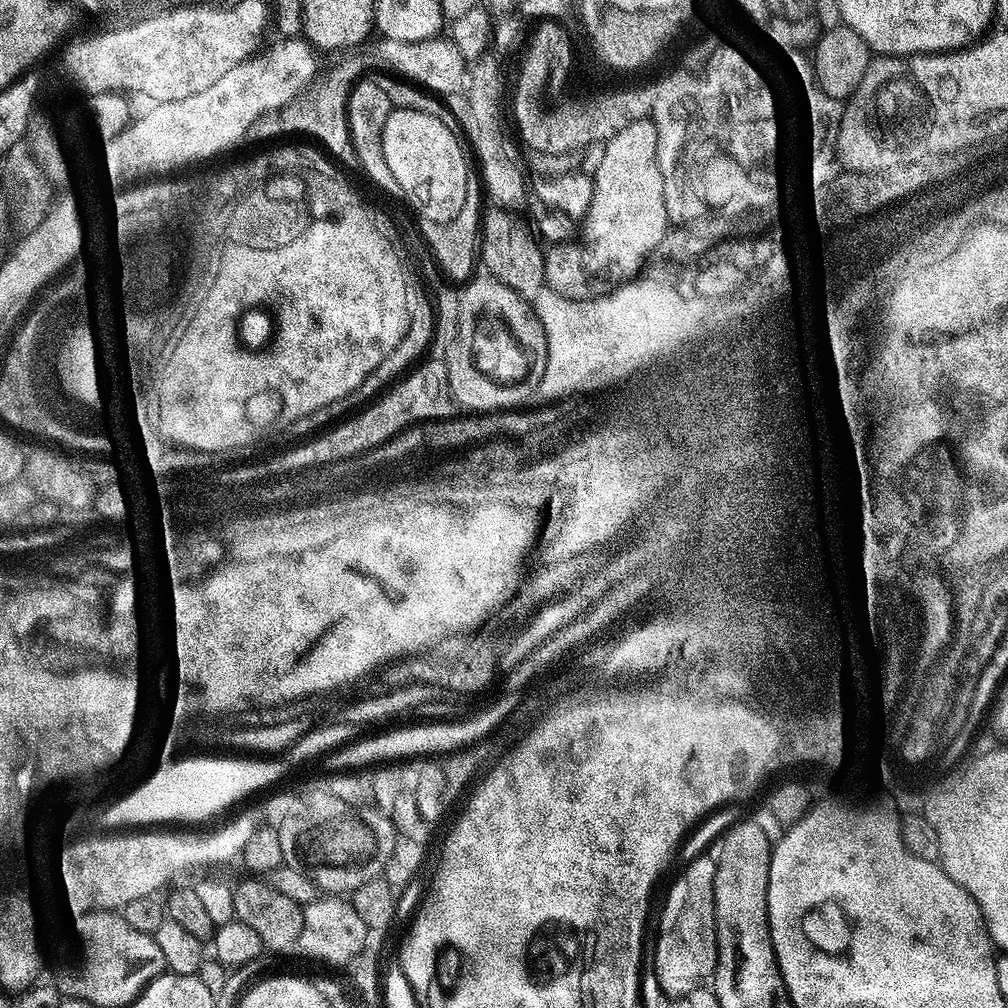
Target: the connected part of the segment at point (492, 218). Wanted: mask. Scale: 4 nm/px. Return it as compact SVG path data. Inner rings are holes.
M492 206L482 216L482 264L487 275L501 280L521 296L530 298L544 283L544 252L536 245L537 237L530 231L523 219L515 216L515 211L503 206Z

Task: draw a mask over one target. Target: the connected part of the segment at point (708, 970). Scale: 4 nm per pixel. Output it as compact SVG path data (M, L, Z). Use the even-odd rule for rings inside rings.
M701 854L689 861L672 884L668 892L668 901L664 904L664 913L660 916L660 933L656 936L656 979L660 980L662 990L673 998L686 996L697 991L715 973L717 962L716 915L714 914L713 886L716 873L716 859Z

